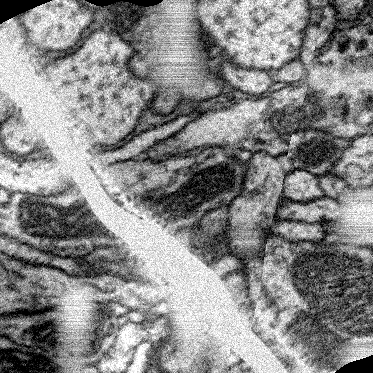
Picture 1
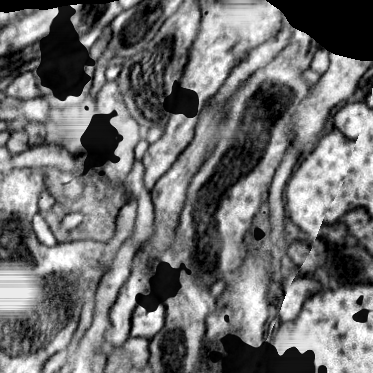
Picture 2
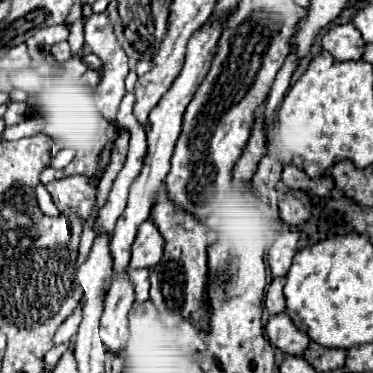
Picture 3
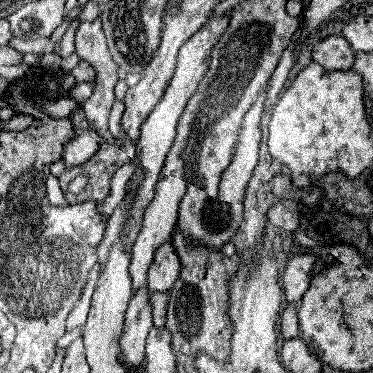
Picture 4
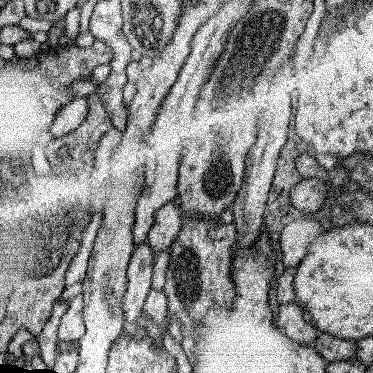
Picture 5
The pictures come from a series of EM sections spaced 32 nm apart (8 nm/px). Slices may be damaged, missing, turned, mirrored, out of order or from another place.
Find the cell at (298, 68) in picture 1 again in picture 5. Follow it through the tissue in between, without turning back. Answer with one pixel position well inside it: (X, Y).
(286, 292)

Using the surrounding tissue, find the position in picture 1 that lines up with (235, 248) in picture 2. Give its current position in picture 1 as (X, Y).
(199, 158)

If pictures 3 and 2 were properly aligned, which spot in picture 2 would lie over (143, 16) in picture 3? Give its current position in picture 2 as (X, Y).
(156, 85)

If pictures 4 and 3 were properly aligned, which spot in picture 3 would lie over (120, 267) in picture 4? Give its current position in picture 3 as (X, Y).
(103, 243)

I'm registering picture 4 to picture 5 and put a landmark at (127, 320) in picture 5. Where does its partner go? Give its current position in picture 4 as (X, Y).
(130, 360)

